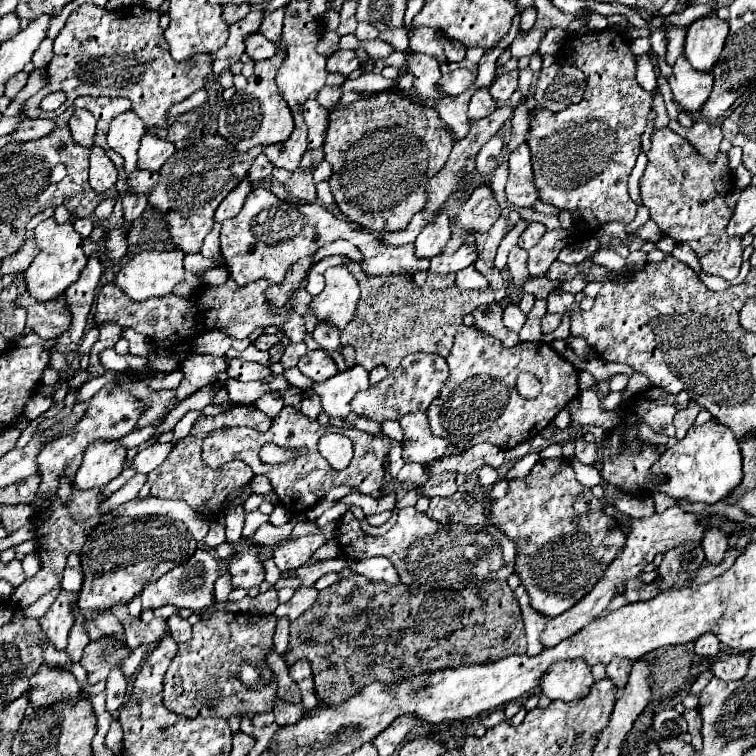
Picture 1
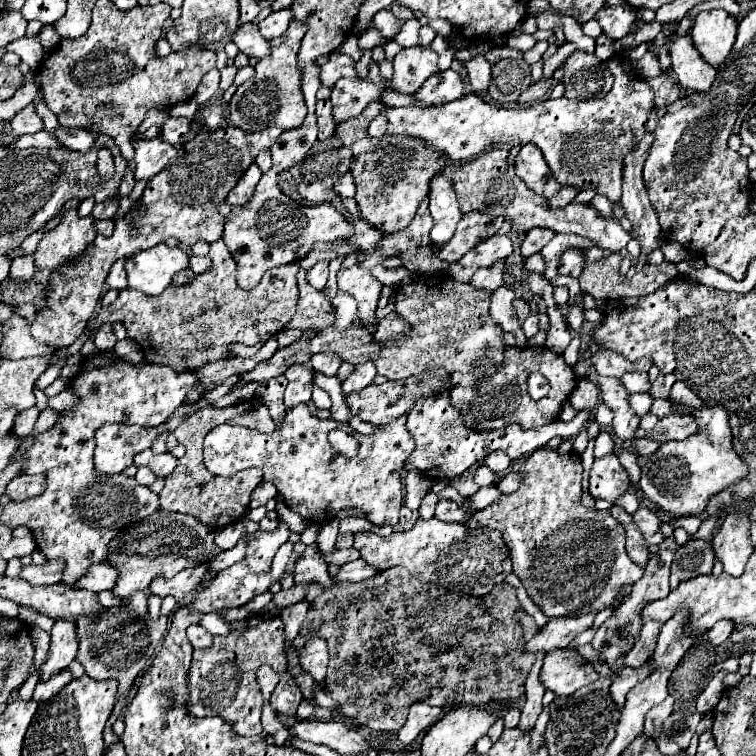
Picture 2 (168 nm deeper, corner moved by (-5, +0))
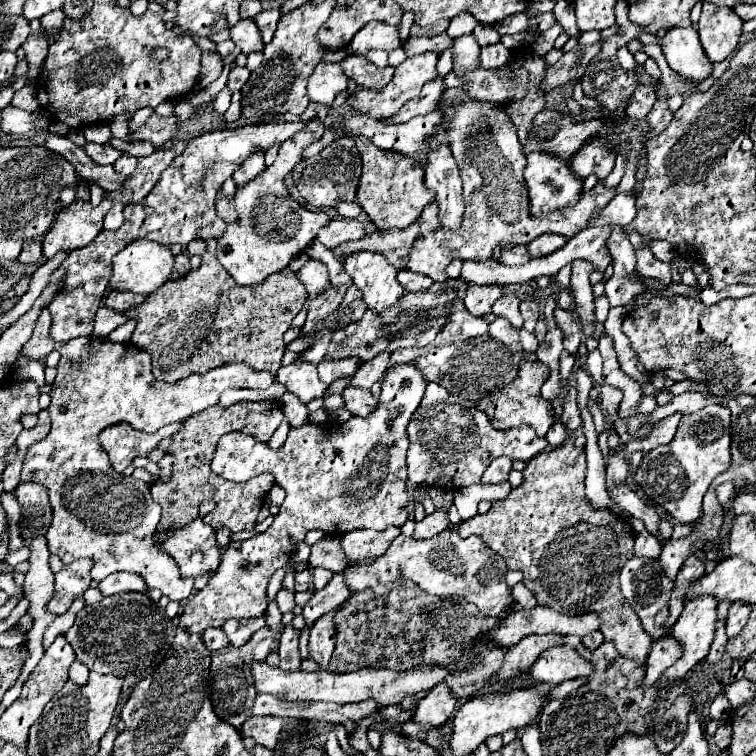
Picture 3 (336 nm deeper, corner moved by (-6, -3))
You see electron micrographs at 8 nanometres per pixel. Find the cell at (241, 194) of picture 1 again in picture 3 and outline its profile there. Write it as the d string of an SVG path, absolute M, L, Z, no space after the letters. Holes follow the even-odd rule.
M256 151L254 155L250 155L242 167L232 175L234 181L236 181L236 187L244 187L246 183L250 183L262 169L264 169L264 153L262 151Z

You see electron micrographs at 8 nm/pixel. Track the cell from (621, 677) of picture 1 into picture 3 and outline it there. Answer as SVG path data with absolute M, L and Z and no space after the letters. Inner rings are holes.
M632 557L632 559L628 559L626 565L624 565L624 569L620 571L620 585L622 585L622 595L626 597L626 601L632 605L632 609L640 617L644 631L654 641L660 639L662 635L666 635L664 623L670 617L668 599L670 599L674 583L666 579L664 571L658 565L658 559L646 559L646 557Z

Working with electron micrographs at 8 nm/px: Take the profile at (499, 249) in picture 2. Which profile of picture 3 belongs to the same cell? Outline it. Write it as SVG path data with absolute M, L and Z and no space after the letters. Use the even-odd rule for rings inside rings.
M506 247L506 249L502 249L498 261L504 265L524 265L530 261L530 255L528 255L526 247Z

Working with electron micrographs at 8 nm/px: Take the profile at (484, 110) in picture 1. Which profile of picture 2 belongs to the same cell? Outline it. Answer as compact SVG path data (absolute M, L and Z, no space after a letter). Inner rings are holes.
M475 56L469 62L463 62L463 66L467 70L467 82L471 84L473 92L477 92L479 96L487 94L491 80L491 64L483 56Z

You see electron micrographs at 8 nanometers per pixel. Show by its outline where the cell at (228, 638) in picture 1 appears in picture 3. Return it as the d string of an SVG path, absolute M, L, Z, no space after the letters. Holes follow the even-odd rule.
M262 627L258 629L250 641L242 647L234 647L234 645L226 645L224 649L220 651L214 651L210 653L210 681L208 681L208 687L210 687L210 695L212 695L212 707L214 707L214 713L230 723L232 727L240 729L242 727L242 721L250 719L252 717L252 705L254 705L254 679L252 679L252 663L256 661L264 661L270 651L272 651L272 643L276 641L276 635L278 631L272 629L272 627Z

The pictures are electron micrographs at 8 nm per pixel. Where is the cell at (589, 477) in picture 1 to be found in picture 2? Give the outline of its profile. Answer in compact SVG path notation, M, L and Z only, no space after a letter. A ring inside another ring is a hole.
M630 484L629 490L616 500L616 504L623 507L627 513L633 515L639 508L639 503L634 491L634 485Z

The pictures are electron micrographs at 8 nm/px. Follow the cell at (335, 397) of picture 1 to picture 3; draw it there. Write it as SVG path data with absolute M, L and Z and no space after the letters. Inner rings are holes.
M378 353L372 361L360 363L356 375L350 379L350 385L370 389L378 379L384 377L384 371L388 367L388 357L390 357L388 353Z

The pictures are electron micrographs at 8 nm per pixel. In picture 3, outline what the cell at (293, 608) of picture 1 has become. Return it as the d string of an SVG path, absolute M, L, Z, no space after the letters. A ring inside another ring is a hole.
M286 625L282 631L280 647L278 647L282 671L298 671L300 661L302 661L300 651L298 651L298 639L300 639L300 631L292 625Z

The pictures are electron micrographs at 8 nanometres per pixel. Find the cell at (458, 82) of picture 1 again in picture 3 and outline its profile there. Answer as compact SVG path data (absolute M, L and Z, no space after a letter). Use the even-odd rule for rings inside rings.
M442 77L432 79L430 83L426 83L426 85L422 87L422 93L420 93L418 97L406 101L406 103L402 105L402 109L400 109L394 117L386 119L386 123L406 123L406 121L410 121L412 117L428 115L428 113L436 111L438 105L440 105L440 101L442 101L444 89L446 89L446 87L444 87L444 79L442 79Z

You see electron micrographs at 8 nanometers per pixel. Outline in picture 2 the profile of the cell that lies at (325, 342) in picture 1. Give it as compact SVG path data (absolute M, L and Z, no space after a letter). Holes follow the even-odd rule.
M337 292L337 296L333 298L331 304L333 304L335 314L337 314L333 326L337 326L337 330L345 330L357 314L357 302L353 300L353 296L349 296L345 292Z

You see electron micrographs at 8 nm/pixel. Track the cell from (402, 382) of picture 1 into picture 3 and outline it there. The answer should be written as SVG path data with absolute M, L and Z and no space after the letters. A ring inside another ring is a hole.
M346 387L342 397L344 397L344 403L346 403L346 409L356 417L366 417L378 407L378 399L368 389Z

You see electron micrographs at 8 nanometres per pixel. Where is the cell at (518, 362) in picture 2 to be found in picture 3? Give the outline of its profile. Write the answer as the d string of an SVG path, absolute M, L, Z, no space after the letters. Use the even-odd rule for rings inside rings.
M522 361L518 365L518 377L514 383L508 383L502 391L488 395L486 399L478 401L478 409L482 409L488 417L494 429L512 429L518 425L530 425L538 437L544 437L546 431L554 425L554 415L552 415L552 405L544 399L540 399L538 391L542 383L548 379L550 369L544 363L538 361Z

